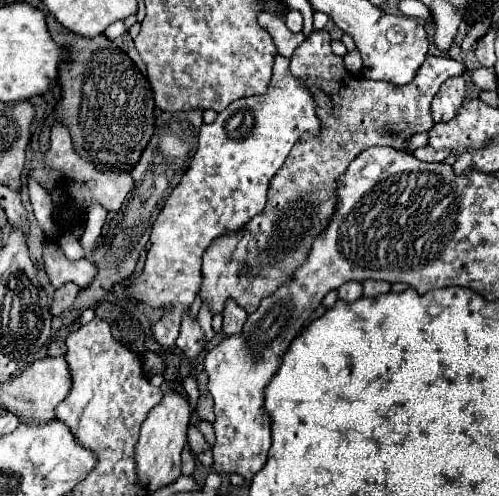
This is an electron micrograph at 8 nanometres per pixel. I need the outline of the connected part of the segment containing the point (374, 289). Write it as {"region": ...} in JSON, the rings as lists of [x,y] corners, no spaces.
{"region":[[[363,281],[363,295],[365,297],[377,297],[383,293],[389,293],[391,285],[387,281]]]}

